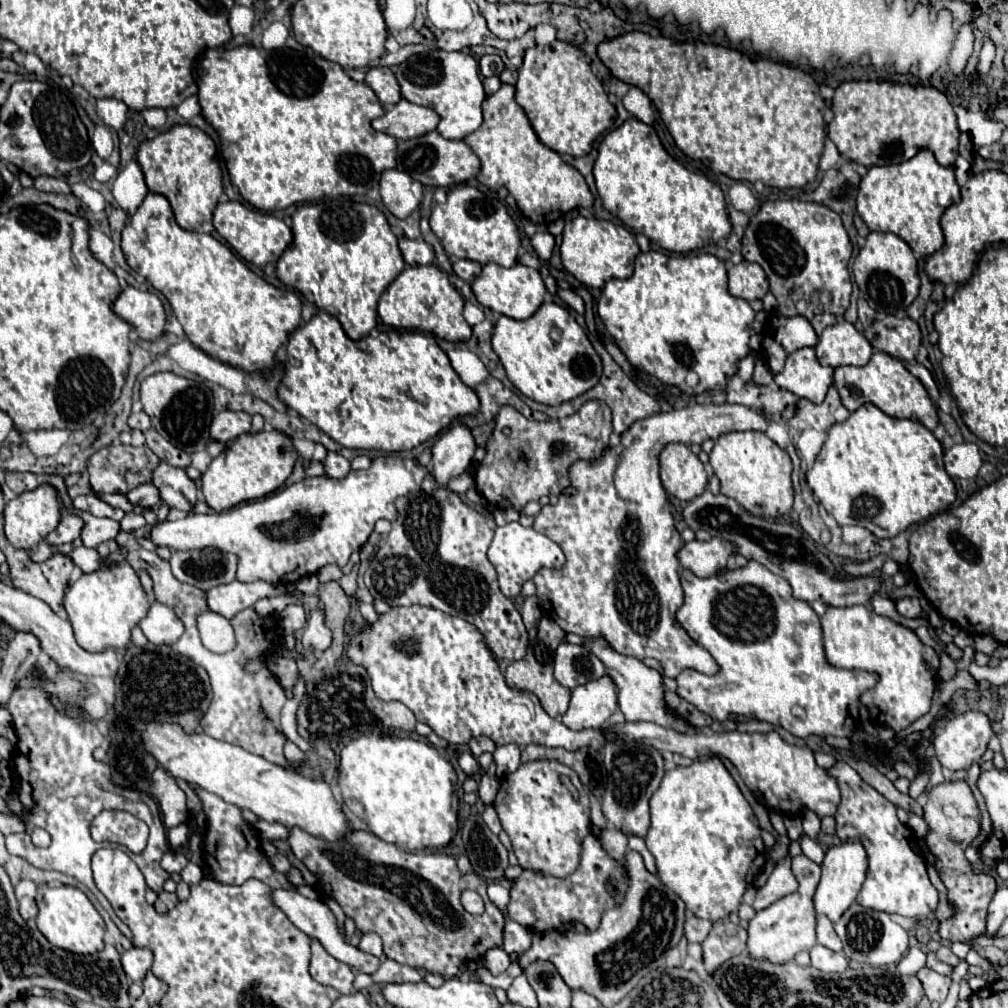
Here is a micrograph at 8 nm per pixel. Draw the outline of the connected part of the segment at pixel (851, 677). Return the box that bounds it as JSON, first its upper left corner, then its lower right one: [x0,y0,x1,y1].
[676,560,878,738]

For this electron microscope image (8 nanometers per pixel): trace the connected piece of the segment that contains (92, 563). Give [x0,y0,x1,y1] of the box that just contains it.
[66,546,104,574]

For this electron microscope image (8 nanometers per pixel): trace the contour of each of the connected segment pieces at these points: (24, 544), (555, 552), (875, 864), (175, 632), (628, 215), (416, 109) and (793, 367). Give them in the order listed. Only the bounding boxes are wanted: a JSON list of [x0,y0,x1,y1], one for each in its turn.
[[4,486,60,550],[488,522,566,598],[826,760,938,918],[140,600,184,644],[594,118,730,254],[372,98,440,140],[774,348,832,404]]

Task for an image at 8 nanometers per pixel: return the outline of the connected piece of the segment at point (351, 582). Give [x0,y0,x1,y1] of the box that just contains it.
[340,566,358,596]

